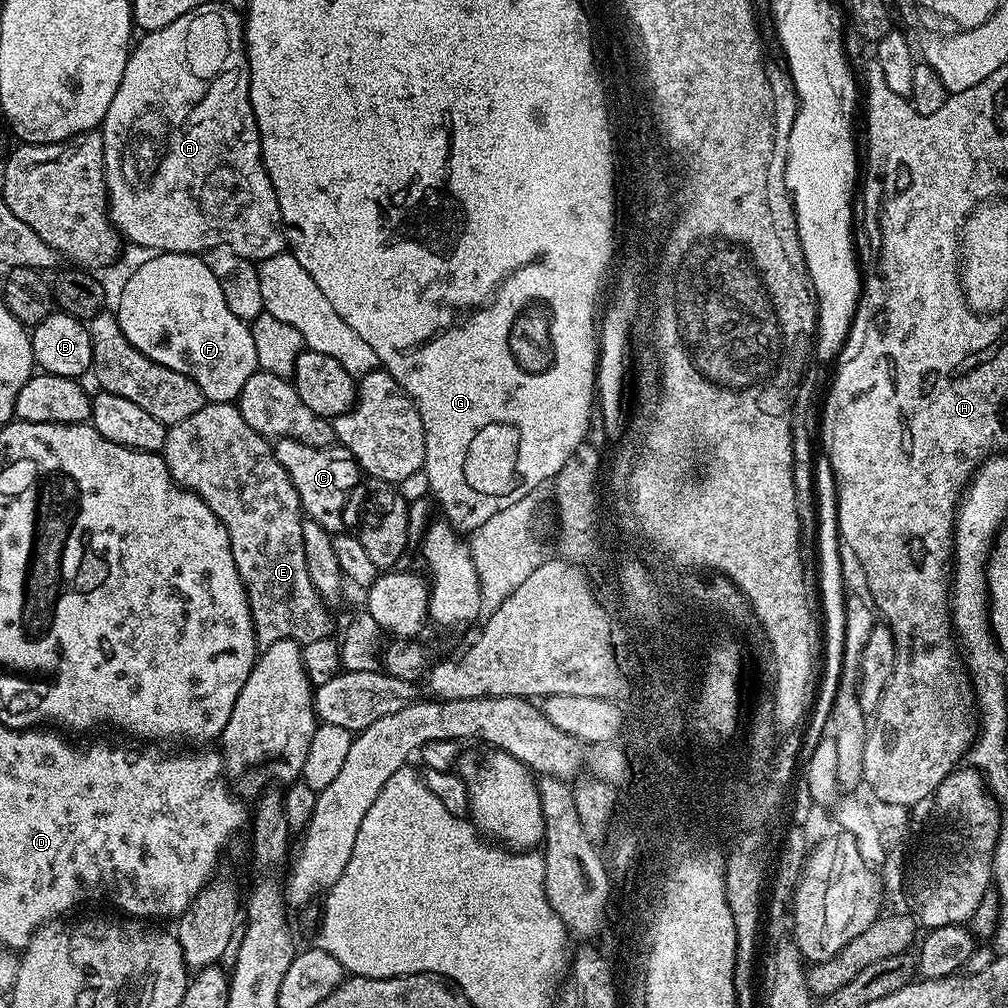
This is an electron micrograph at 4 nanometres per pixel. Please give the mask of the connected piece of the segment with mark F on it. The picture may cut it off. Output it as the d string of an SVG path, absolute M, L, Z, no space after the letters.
M162 252L149 256L152 257L149 260L142 261L129 274L128 281L125 282L124 289L120 292L120 301L117 302L116 308L114 307L114 315L122 334L126 334L129 342L138 350L142 350L142 354L146 354L154 362L158 362L170 370L178 370L178 374L186 374L186 378L193 380L198 386L198 390L202 390L207 403L231 404L239 401L242 386L246 386L246 378L250 378L258 370L258 350L254 350L254 334L249 321L238 318L238 314L234 314L234 310L230 310L230 306L226 302L226 294L222 294L222 286L218 282L218 278L214 278L211 263L203 255L190 252Z

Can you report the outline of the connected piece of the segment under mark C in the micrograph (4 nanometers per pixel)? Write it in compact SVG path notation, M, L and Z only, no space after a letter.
M276 440L274 451L278 462L282 462L286 474L300 495L303 515L309 520L318 522L318 526L322 526L327 532L343 533L344 507L348 504L348 495L362 479L360 465L347 454L332 452L331 447L315 448L297 440Z

